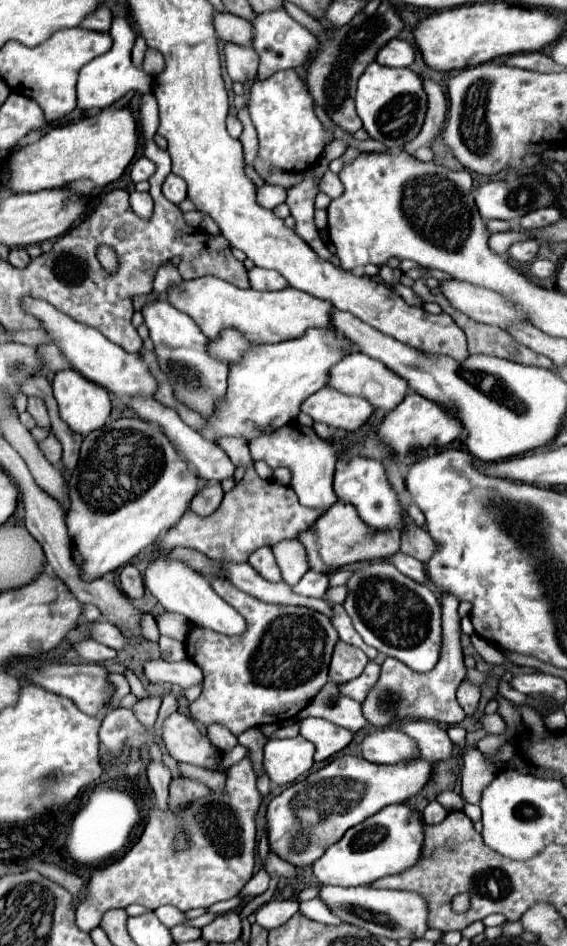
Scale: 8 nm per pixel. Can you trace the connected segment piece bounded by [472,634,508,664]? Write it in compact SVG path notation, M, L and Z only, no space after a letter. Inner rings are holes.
M472 634L472 644L474 644L476 652L478 652L486 662L492 662L492 664L506 664L506 662L508 662L490 642L486 642L486 640L480 638L478 634Z

